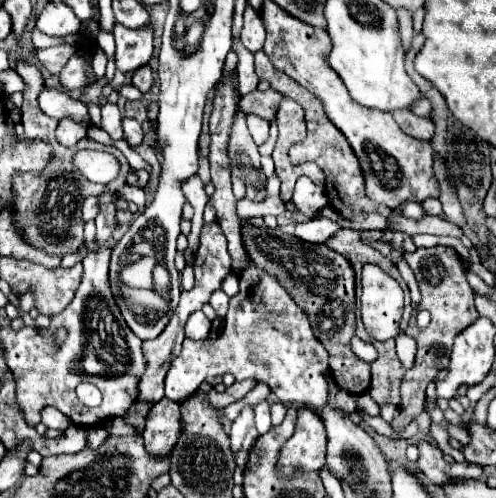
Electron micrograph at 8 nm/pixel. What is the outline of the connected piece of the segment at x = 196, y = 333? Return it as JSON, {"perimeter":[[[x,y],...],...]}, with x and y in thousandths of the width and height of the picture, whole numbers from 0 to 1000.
{"perimeter":[[[407,622],[383,631],[375,647],[375,679],[383,683],[407,683],[423,667],[423,643],[411,635]]]}

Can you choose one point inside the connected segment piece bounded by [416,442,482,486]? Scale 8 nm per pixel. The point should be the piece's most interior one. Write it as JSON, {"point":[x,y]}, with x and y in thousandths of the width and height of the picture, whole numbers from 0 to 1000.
{"point":[869,928]}

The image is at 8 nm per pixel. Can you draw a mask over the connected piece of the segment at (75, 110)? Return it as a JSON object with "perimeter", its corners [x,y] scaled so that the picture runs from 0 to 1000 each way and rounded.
{"perimeter":[[[89,177],[77,205],[81,205],[85,225],[113,237],[113,241],[141,237],[141,241],[149,241],[157,249],[173,249],[173,253],[185,249],[173,209],[141,197],[121,177]]]}

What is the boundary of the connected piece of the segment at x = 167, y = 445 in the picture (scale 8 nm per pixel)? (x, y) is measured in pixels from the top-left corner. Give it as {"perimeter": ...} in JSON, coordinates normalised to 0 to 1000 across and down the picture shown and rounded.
{"perimeter":[[[327,799],[319,811],[306,815],[302,831],[294,835],[294,859],[286,867],[290,896],[310,916],[335,916],[359,888],[359,863],[367,847],[363,815],[339,799]]]}

